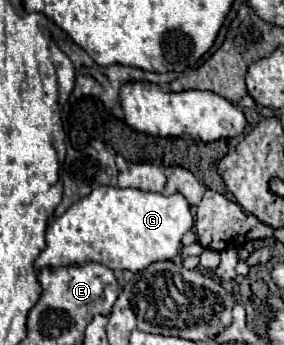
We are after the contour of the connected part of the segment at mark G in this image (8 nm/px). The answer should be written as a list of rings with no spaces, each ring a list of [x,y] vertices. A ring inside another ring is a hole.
[[[99,187],[93,189],[79,203],[69,207],[61,217],[55,218],[47,227],[47,247],[35,261],[37,269],[43,267],[63,267],[63,265],[83,265],[83,263],[101,263],[109,269],[121,271],[141,271],[155,261],[171,261],[181,251],[183,235],[193,227],[193,215],[189,203],[181,193],[163,195],[149,193],[141,189],[119,189],[119,187]]]

